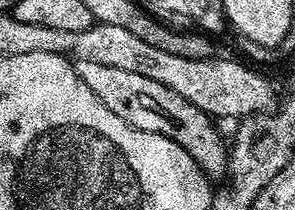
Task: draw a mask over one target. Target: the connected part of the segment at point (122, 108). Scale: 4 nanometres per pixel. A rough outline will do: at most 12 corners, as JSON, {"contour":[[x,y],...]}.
{"contour":[[75,60],[129,126],[177,142],[208,178],[229,144],[189,98],[141,74]]}

